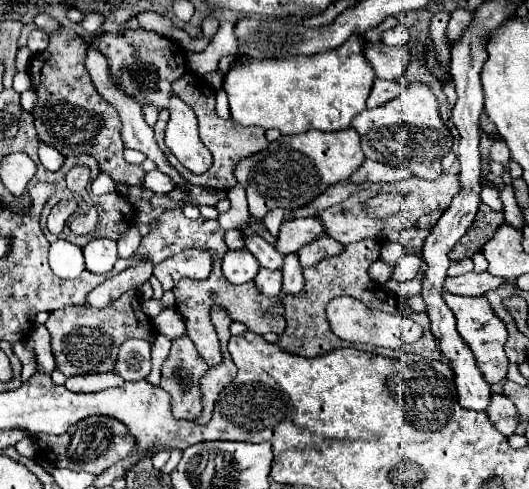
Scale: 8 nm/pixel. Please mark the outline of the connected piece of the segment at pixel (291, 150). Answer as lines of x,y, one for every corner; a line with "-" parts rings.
352,127
334,133
306,131
302,135
280,137
278,141
270,143
268,149
240,161
236,167
236,179
246,187
250,215
262,219
274,207
296,209
308,205
328,187
348,181
364,159
360,135

